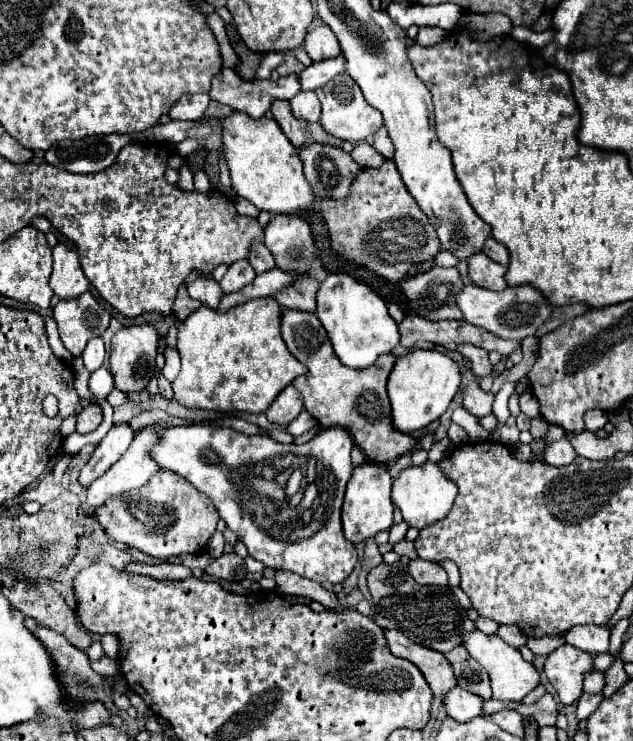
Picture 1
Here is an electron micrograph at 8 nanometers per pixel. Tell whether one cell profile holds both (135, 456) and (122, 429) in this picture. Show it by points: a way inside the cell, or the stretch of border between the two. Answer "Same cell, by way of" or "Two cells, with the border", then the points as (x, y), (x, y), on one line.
Two cells, with the border (88, 489), (99, 476), (105, 474), (125, 454), (134, 440), (134, 435)

